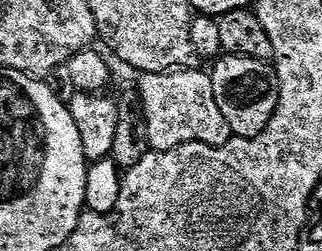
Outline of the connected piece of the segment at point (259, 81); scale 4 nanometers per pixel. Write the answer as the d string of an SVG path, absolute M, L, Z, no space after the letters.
M225 55L218 58L212 67L215 102L219 104L219 113L227 117L230 132L238 139L250 139L263 133L277 108L279 87L276 70L266 60L242 55Z

